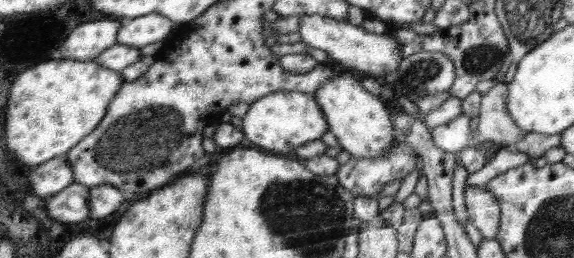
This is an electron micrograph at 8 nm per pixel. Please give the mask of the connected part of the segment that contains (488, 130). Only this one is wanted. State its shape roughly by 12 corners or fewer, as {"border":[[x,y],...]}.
{"border":[[508,84],[483,94],[474,132],[510,147],[527,136],[508,115]]}

